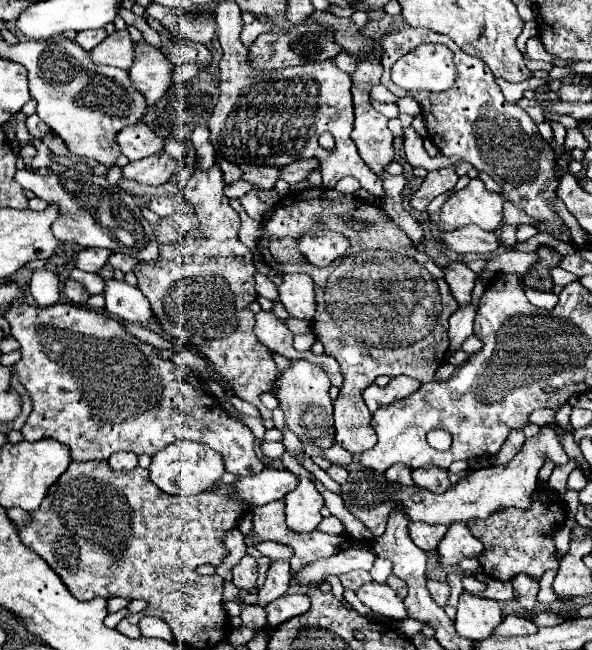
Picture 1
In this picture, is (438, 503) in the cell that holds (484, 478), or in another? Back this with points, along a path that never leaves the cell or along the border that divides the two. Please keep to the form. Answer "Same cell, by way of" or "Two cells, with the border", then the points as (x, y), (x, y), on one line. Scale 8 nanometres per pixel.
Same cell, by way of (456, 502)

